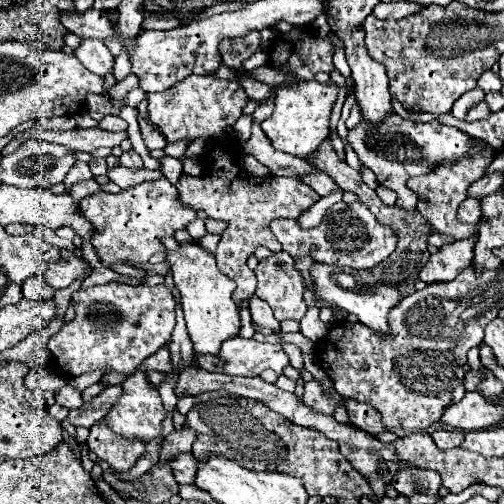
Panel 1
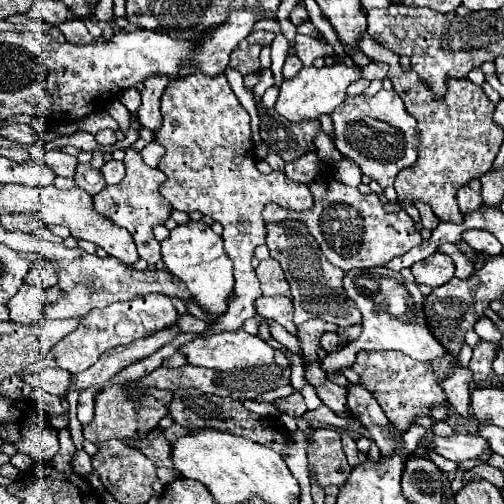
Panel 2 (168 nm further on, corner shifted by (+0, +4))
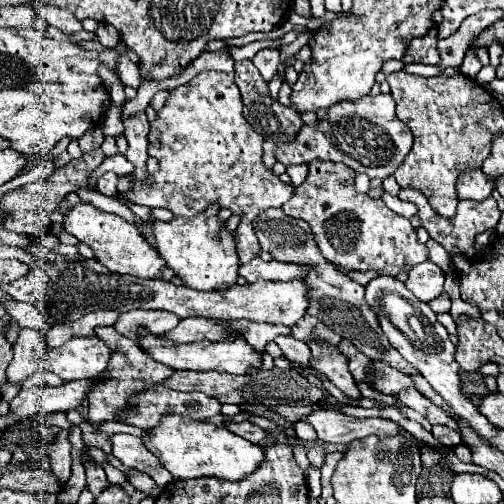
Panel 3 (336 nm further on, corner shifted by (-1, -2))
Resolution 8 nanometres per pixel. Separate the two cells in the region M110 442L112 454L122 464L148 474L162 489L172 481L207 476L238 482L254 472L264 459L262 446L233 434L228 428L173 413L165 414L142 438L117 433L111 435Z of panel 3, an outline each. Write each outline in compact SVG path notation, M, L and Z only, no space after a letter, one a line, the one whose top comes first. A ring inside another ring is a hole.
M168 413L158 425L141 438L144 447L160 459L173 481L216 477L238 482L260 466L264 459L263 447L237 436L224 426L210 424L205 419L192 419Z
M117 433L111 435L110 442L112 454L122 464L148 474L160 488L164 489L173 481L170 472L144 447L140 437Z

